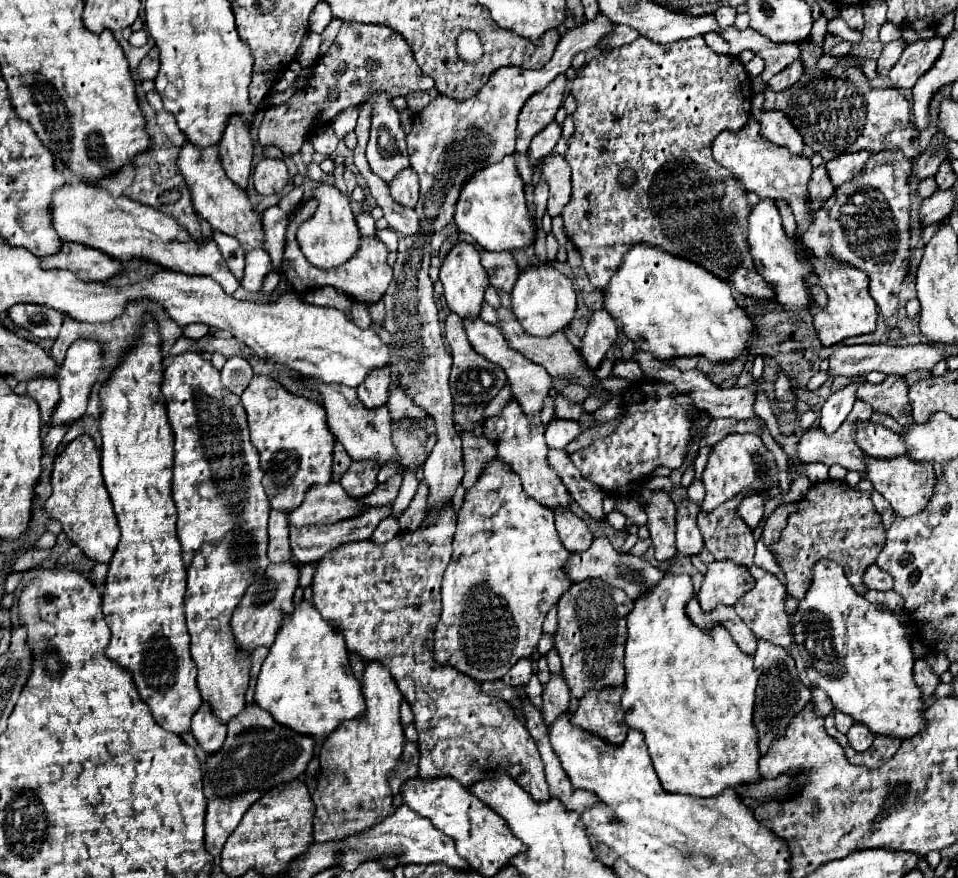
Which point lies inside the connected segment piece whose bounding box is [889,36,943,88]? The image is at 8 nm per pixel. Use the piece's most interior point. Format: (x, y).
(917, 58)

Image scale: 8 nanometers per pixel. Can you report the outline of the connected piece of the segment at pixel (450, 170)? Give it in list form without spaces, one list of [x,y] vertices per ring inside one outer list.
[[[597,14],[595,20],[587,20],[579,28],[567,32],[549,64],[543,68],[499,68],[473,98],[459,102],[447,96],[437,96],[419,114],[415,114],[413,128],[407,134],[407,150],[411,168],[417,172],[421,182],[421,196],[415,212],[421,216],[423,234],[431,234],[431,228],[441,230],[453,220],[463,184],[467,184],[475,172],[515,152],[517,116],[529,96],[541,92],[555,76],[565,74],[565,70],[571,68],[575,52],[585,52],[587,48],[599,44],[613,32],[613,26],[615,24],[607,16]]]

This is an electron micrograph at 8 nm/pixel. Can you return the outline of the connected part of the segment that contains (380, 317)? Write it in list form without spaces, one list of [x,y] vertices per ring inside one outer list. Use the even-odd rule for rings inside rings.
[[[383,300],[369,304],[369,314],[371,314],[373,324],[383,326],[385,324],[385,304],[383,304]]]

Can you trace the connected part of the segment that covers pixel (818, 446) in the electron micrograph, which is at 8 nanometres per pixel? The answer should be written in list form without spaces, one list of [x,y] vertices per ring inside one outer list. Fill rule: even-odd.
[[[857,400],[853,405],[851,414],[847,416],[847,420],[841,424],[841,428],[831,434],[831,436],[823,436],[823,432],[819,432],[819,428],[811,428],[807,430],[801,440],[799,440],[799,446],[797,446],[797,452],[799,452],[799,460],[803,464],[809,464],[809,462],[823,462],[827,466],[833,466],[833,464],[839,464],[843,466],[845,470],[855,470],[859,472],[861,476],[867,474],[867,464],[865,464],[865,458],[867,454],[857,446],[855,442],[855,428],[857,428],[857,422],[863,422],[863,420],[869,420],[873,414],[873,408],[863,402],[863,400]]]

